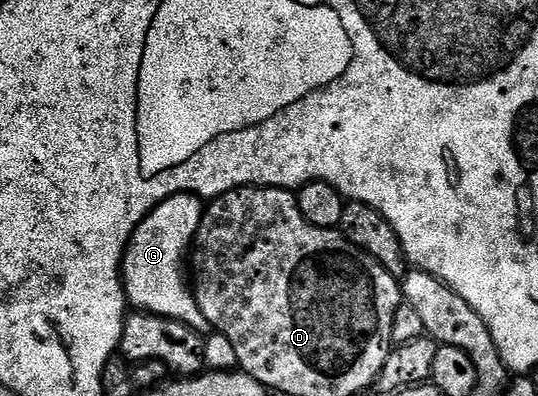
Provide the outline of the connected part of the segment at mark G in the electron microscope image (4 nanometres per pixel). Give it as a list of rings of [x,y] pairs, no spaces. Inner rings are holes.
[[[176,194],[160,202],[135,228],[121,264],[125,297],[134,311],[179,320],[193,330],[210,329],[209,321],[199,312],[186,267],[181,267],[181,257],[190,253],[205,208],[206,203],[195,194]]]

